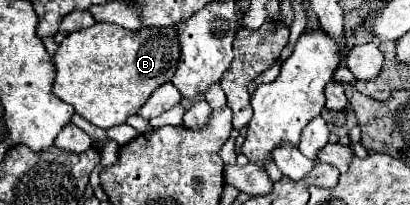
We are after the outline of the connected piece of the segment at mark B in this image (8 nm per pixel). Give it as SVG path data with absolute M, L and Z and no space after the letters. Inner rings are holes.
M94 23L88 29L66 35L58 45L52 59L56 69L52 93L70 103L92 125L110 129L136 115L152 91L172 79L178 57L174 27L128 31L110 23Z

